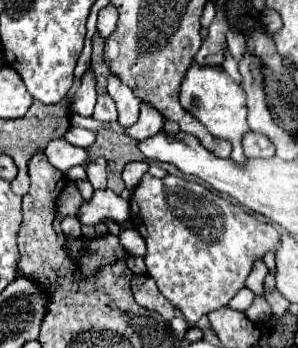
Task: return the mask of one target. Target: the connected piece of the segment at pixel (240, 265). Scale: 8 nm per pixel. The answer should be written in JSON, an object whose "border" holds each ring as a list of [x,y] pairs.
{"border":[[[144,174],[142,182],[130,196],[130,220],[146,240],[144,264],[148,276],[154,278],[158,290],[184,314],[190,324],[196,324],[200,316],[216,308],[228,306],[232,296],[244,286],[254,258],[264,256],[264,252],[268,250],[274,250],[280,238],[278,230],[270,222],[262,222],[250,216],[242,206],[232,204],[232,200],[208,190],[198,182],[170,174],[166,178]]]}

